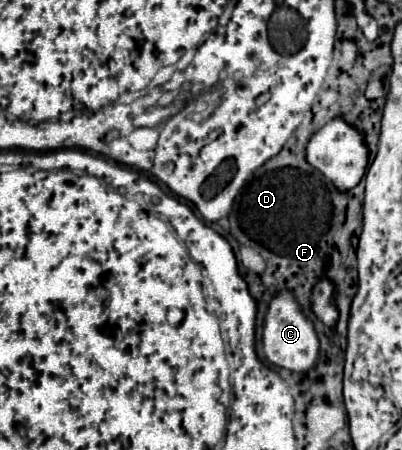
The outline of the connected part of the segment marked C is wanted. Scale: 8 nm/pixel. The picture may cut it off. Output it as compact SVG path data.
M288 290L278 292L268 304L268 312L264 316L262 342L265 357L270 364L276 364L292 372L306 372L316 364L320 348L316 330L312 322L302 314L294 294Z

